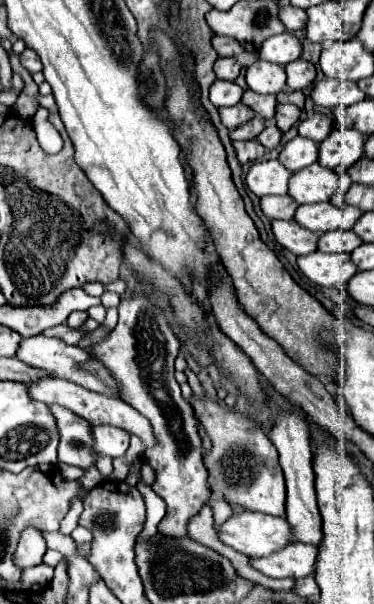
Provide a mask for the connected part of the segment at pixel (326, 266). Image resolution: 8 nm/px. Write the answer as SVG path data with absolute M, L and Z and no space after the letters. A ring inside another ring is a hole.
M314 251L312 255L298 257L300 271L316 285L338 287L348 283L356 275L356 265L346 253L322 253Z

